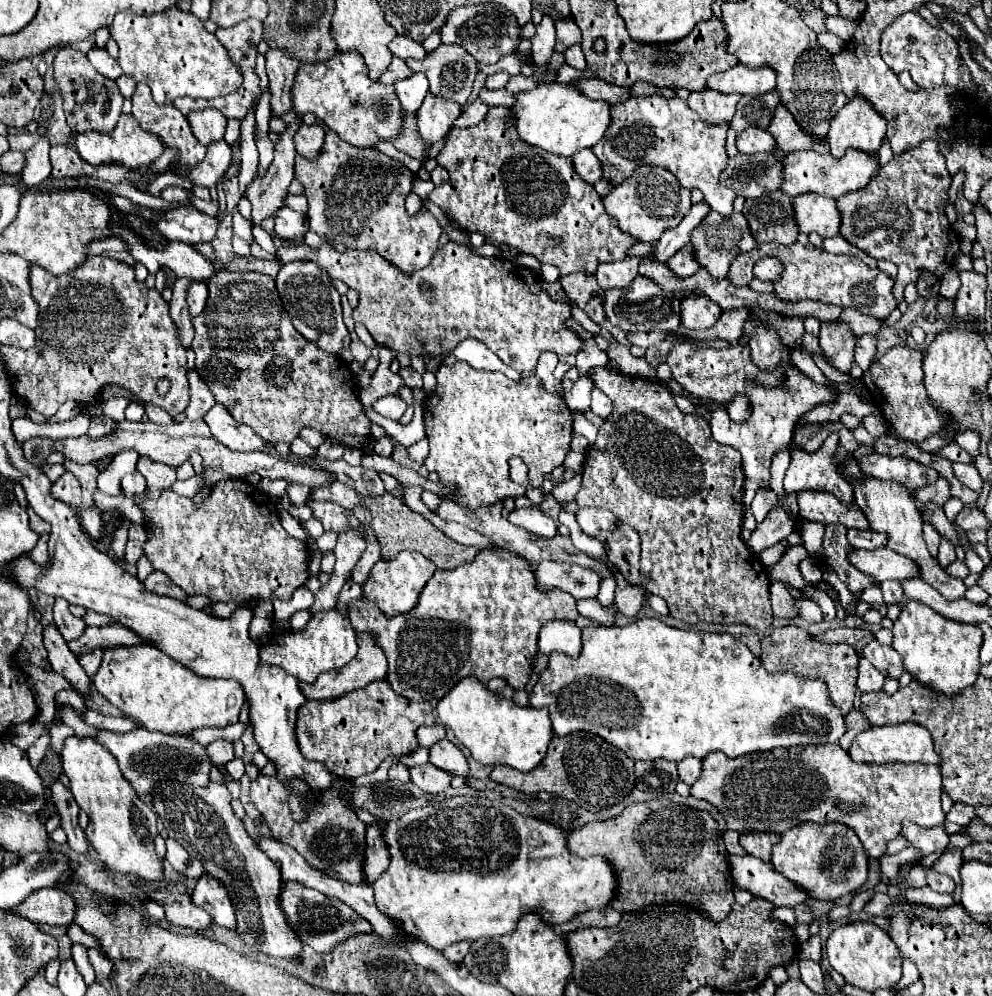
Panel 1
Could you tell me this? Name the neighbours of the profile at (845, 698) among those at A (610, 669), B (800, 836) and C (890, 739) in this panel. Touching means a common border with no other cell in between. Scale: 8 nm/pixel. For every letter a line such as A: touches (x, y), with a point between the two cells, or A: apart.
A: touches (804, 677)
B: apart
C: apart

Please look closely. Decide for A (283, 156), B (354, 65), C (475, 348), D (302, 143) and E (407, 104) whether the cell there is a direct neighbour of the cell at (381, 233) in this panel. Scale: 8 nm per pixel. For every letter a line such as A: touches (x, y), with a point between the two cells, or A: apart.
A: touches (295, 168)
B: touches (349, 143)
C: apart
D: touches (320, 152)
E: apart

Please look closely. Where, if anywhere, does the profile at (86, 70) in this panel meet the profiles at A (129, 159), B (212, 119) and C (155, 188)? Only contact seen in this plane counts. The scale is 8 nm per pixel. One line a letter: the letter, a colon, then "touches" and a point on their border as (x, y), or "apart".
A: touches (101, 131)
B: apart
C: apart

